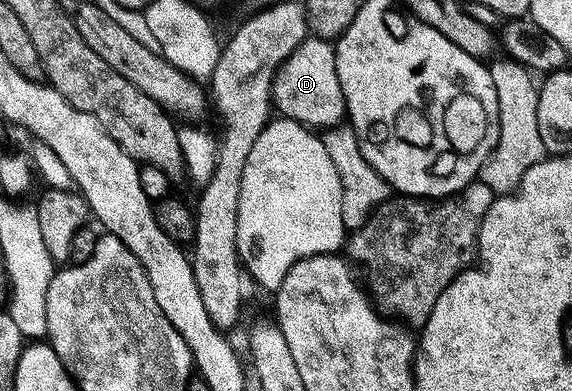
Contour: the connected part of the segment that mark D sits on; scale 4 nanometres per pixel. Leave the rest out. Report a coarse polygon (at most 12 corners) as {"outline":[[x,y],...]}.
{"outline":[[307,35],[271,103],[312,130],[344,123],[334,43]]}

